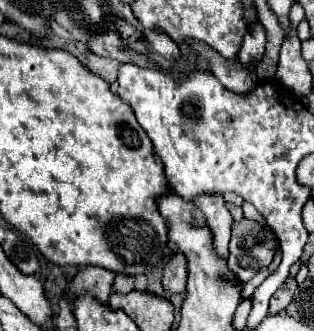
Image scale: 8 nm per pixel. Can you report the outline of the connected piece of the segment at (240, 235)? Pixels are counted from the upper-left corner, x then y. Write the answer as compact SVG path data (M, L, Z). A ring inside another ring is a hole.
M241 220L233 224L233 234L231 234L231 254L229 254L229 268L239 276L241 282L249 282L257 270L267 268L273 260L273 248L275 248L275 238L269 230L263 226L251 222L251 220ZM251 254L253 262L243 268L241 266L241 256Z

